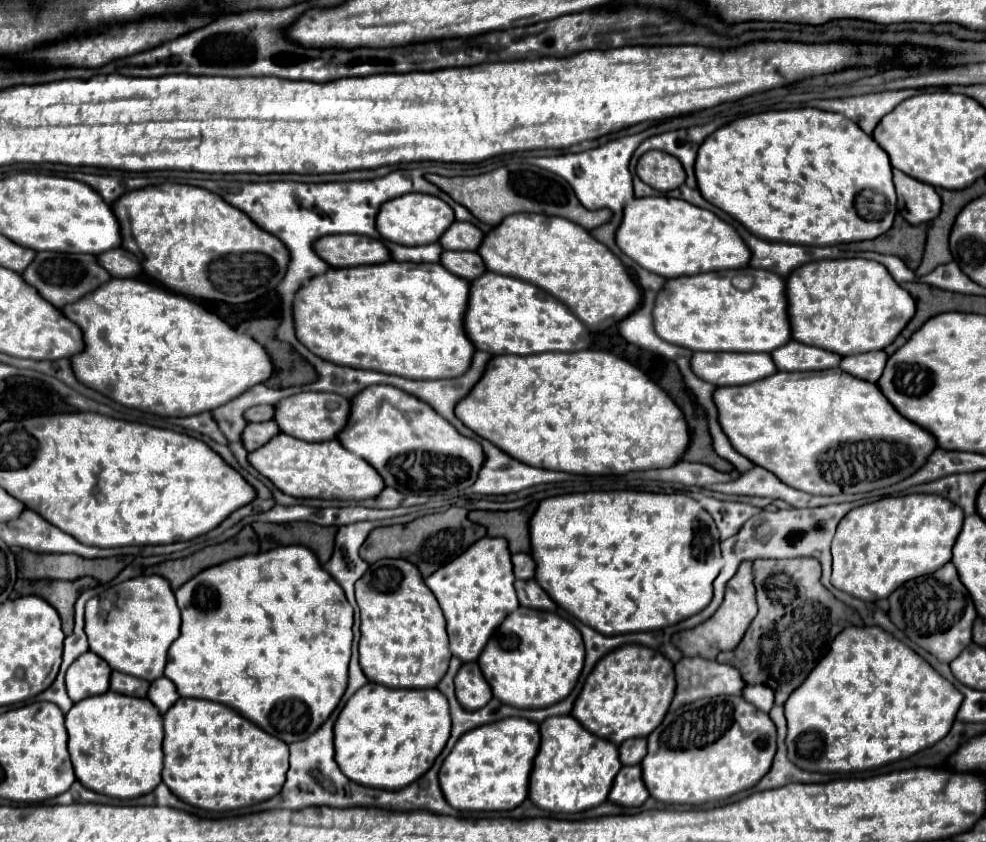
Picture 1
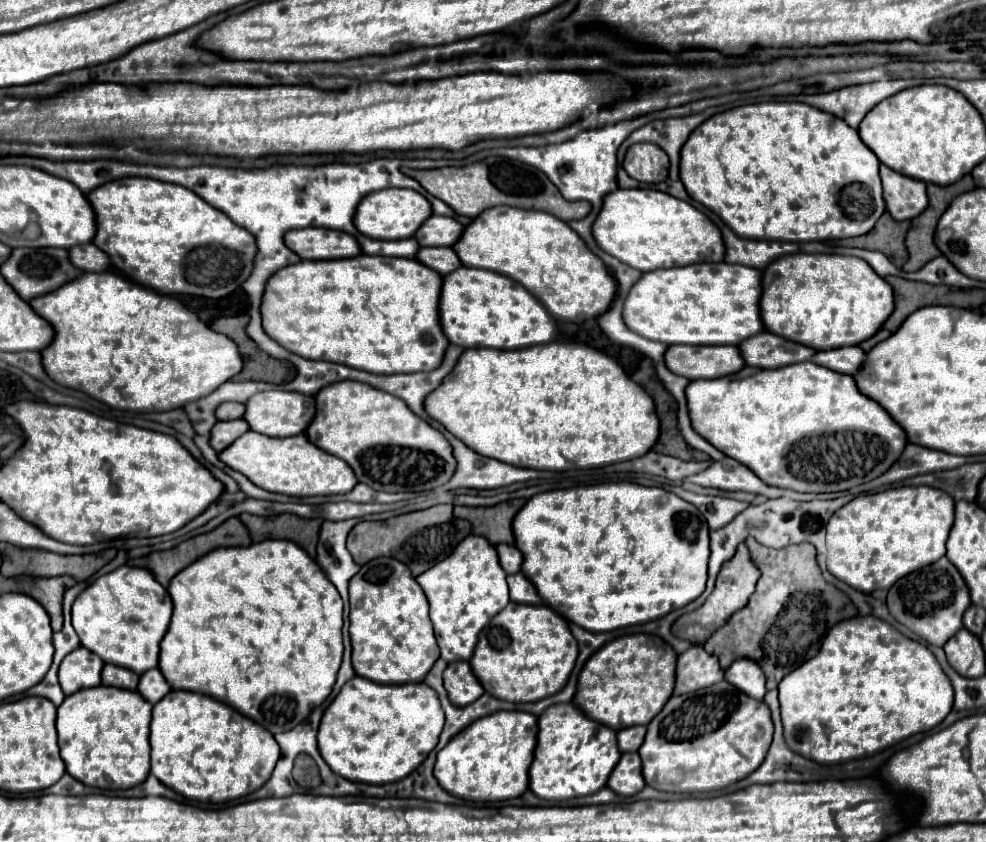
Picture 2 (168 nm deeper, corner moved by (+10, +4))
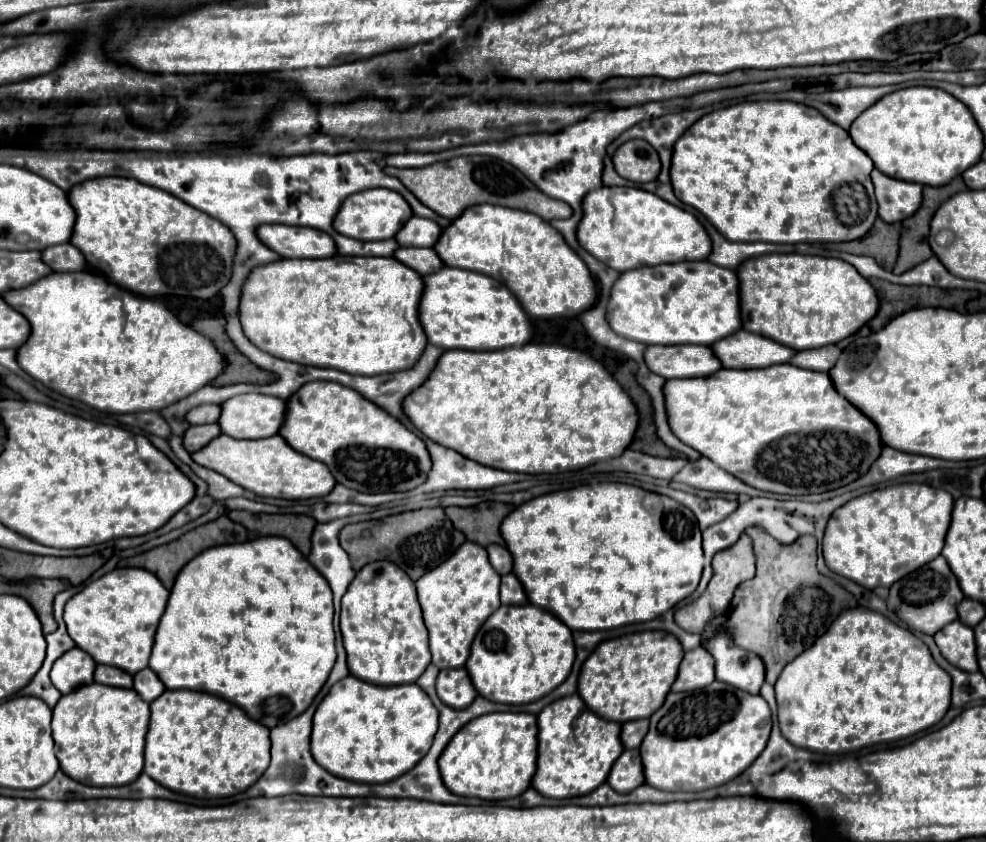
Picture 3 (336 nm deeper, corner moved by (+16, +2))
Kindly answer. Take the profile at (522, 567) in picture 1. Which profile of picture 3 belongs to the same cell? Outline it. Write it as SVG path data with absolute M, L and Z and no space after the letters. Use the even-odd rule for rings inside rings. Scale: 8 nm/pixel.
M488 545L486 551L488 551L488 557L490 557L492 567L500 575L512 573L512 555L510 555L510 551L506 547L502 547L502 545Z

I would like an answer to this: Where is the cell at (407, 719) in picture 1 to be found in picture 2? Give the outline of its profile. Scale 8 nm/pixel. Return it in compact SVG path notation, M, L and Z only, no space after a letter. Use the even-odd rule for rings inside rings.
M352 677L324 711L318 747L328 767L350 781L386 785L410 775L436 747L444 727L438 695L426 683L380 685Z

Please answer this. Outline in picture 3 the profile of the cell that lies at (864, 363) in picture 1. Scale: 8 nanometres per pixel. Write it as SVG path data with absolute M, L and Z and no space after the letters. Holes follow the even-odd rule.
M826 345L820 349L808 349L808 351L798 351L790 363L802 369L812 369L812 371L824 371L828 373L834 365L836 359L840 357L840 349L836 345Z

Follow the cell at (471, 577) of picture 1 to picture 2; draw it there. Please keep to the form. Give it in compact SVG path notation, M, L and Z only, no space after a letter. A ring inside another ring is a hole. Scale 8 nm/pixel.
M468 535L450 557L418 575L416 581L428 597L430 619L434 623L440 657L446 663L468 661L474 653L478 633L510 601L506 573L498 563L496 549L478 535Z

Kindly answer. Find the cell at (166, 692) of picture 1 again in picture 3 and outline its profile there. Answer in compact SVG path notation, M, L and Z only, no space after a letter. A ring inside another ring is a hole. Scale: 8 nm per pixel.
M144 669L144 671L138 671L136 675L134 675L134 689L138 691L138 695L146 701L146 703L150 703L150 701L154 701L156 697L160 697L162 693L164 693L164 683L158 679L158 675L152 671L152 669Z

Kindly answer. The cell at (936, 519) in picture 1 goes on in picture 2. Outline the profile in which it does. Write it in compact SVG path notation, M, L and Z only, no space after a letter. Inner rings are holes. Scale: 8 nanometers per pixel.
M896 487L872 495L862 495L852 499L848 505L838 509L828 525L826 545L828 545L828 571L850 587L872 593L876 589L888 589L894 581L902 579L914 569L932 565L946 555L946 539L954 523L954 499L936 487Z

